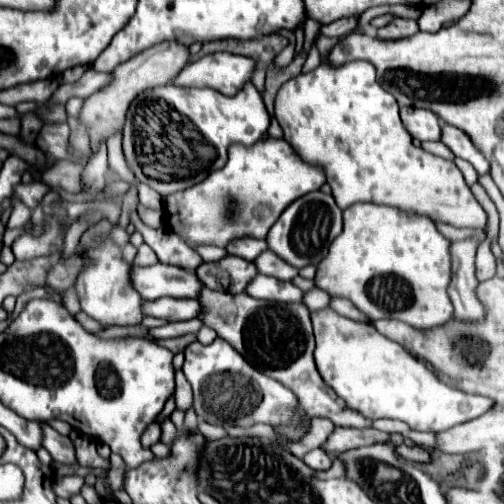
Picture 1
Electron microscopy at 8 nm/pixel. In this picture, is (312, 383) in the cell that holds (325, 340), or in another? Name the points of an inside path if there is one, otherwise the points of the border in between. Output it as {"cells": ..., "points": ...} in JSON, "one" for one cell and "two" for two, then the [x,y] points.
{"cells":"two","points":[[312,314],[311,323],[315,336],[313,357],[319,375],[338,396],[342,397],[348,408],[359,412]]}

